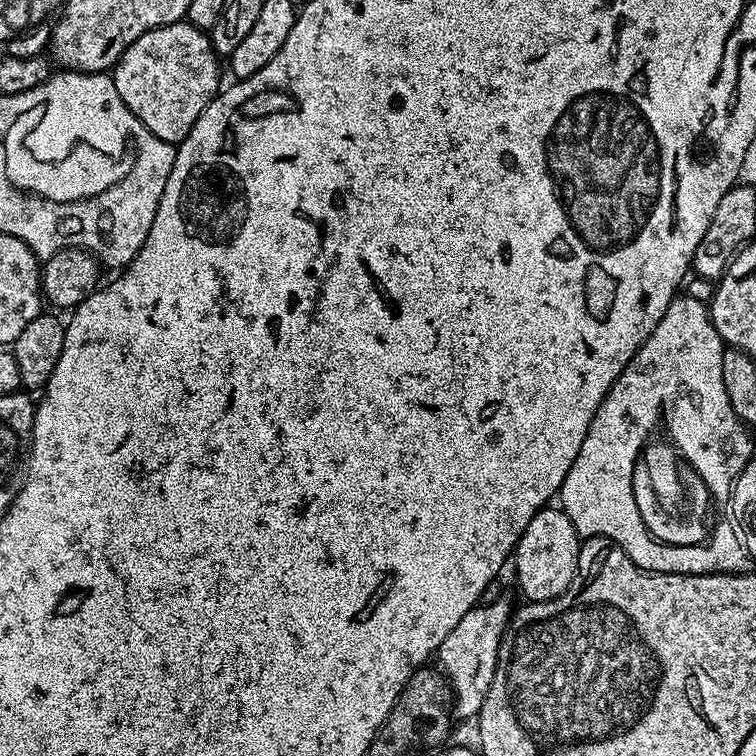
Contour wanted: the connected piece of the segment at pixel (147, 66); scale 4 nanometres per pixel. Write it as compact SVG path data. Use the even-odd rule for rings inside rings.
M187 22L161 24L138 38L121 55L111 73L118 98L158 139L178 146L194 122L221 91L220 64L209 33Z

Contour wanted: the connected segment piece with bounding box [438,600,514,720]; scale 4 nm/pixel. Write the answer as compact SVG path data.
M496 600L493 604L486 604L471 608L468 611L466 618L462 618L462 622L458 622L458 626L454 626L454 630L450 630L450 634L446 634L446 642L442 642L438 653L438 661L440 660L441 664L439 667L448 677L448 683L452 686L454 712L459 719L460 716L464 720L470 719L471 716L472 719L479 717L482 702L486 702L486 694L490 690L490 682L494 682L494 670L498 666L500 643L504 637L504 632L508 629L508 622L514 615L513 605L508 605L504 600Z

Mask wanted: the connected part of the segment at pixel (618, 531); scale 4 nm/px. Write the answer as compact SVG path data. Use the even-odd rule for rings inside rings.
M686 294L677 295L670 302L666 314L662 314L662 322L654 326L650 338L634 354L634 358L622 374L612 384L608 397L600 403L594 418L590 422L590 430L586 430L586 438L582 438L582 450L578 450L578 458L574 458L574 466L570 466L570 474L562 482L558 493L559 507L574 522L578 534L582 538L604 536L614 541L623 552L644 572L661 572L662 574L683 574L697 576L711 572L747 572L753 567L753 557L744 551L744 542L734 528L720 528L716 532L716 540L708 548L660 548L660 544L652 544L648 536L644 536L644 528L640 528L640 520L636 520L636 507L632 504L632 495L628 493L628 475L632 473L632 456L636 456L636 448L640 448L640 440L644 440L644 432L652 428L652 420L660 413L660 408L668 412L668 421L676 440L680 440L684 452L704 468L704 476L712 480L712 484L735 484L740 469L753 459L752 436L749 429L734 414L734 406L730 406L730 398L726 398L726 385L722 383L722 354L726 345L720 339L718 330L712 325L712 313L708 304L698 302Z

